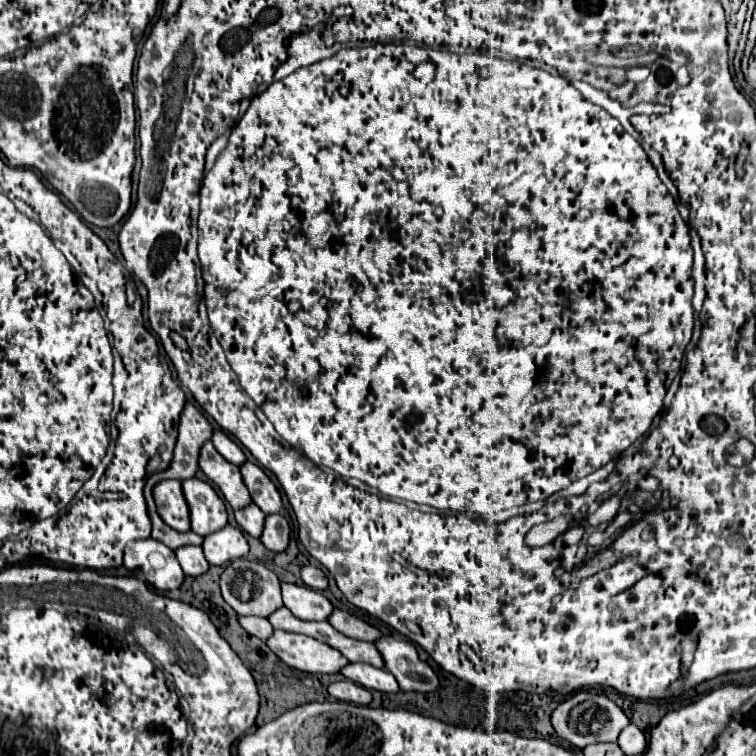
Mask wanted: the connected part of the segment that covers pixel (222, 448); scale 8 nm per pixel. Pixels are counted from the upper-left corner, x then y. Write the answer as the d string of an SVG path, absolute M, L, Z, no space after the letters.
M213 431L211 435L211 443L215 445L215 449L229 461L229 463L235 463L235 465L241 465L245 461L245 455L243 451L223 433L223 431Z

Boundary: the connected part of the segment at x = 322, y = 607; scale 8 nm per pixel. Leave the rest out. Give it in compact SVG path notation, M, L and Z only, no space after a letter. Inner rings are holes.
M281 583L283 605L303 621L325 621L331 615L333 605L315 589L307 589L305 585Z

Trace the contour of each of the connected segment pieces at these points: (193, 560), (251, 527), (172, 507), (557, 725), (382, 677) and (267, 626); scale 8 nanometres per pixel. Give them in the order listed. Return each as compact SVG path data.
M197 545L179 547L179 549L175 549L175 555L177 555L177 559L179 559L181 569L183 569L185 575L197 577L197 575L201 575L203 571L209 569L207 559L203 559L203 551Z
M249 503L247 507L235 511L235 519L237 519L239 527L243 531L247 531L251 537L259 537L259 531L263 531L261 527L263 527L265 513L259 511L259 507L255 507L255 503Z
M165 479L153 487L153 499L157 505L159 517L173 527L175 531L189 531L187 501L183 499L181 481Z
M577 691L551 713L551 725L555 733L579 749L591 743L617 741L617 735L621 733L623 727L627 727L627 723L629 723L627 715L611 699L607 699L601 693L587 693L587 691Z
M347 663L339 671L345 679L363 685L365 689L381 691L381 693L397 693L399 685L395 683L395 677L385 669L375 669L367 663Z
M239 617L239 625L241 625L249 635L259 637L261 641L265 641L267 635L271 635L271 631L273 631L271 623L267 623L265 617Z

